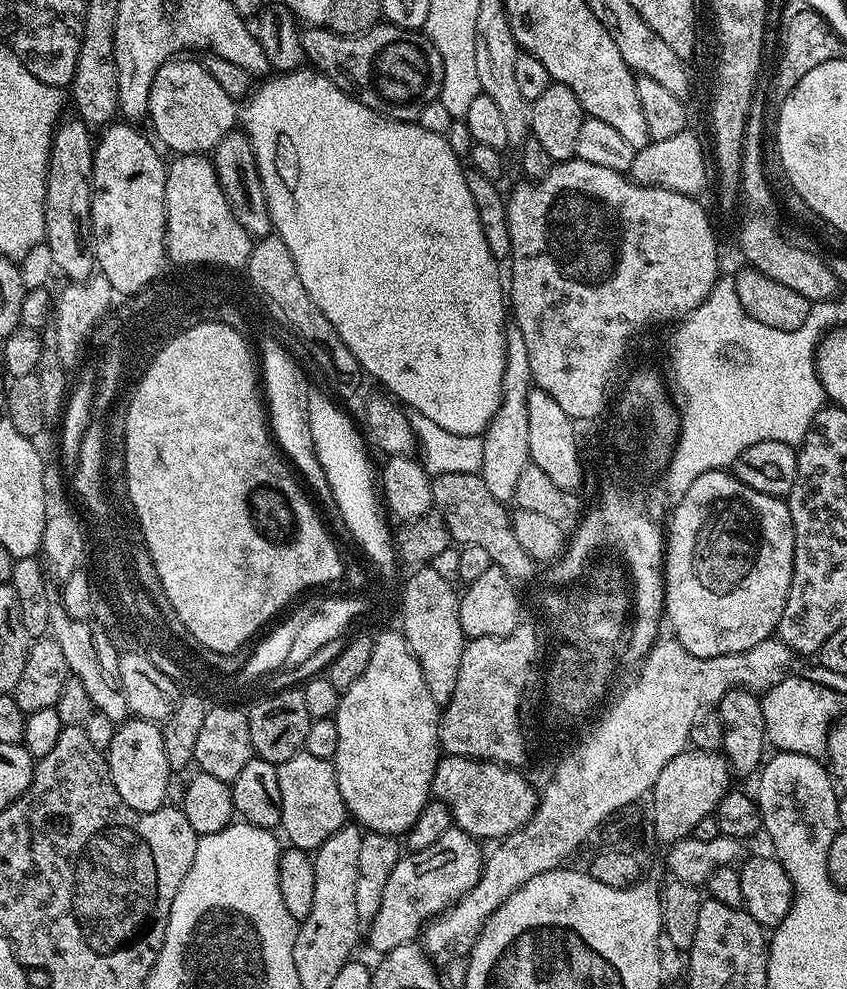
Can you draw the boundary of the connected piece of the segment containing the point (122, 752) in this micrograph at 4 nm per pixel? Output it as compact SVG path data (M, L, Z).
M129 718L119 725L114 742L108 747L106 759L110 778L122 794L122 802L139 812L153 812L165 807L168 796L170 769L166 762L166 750L162 750L161 725L151 720Z

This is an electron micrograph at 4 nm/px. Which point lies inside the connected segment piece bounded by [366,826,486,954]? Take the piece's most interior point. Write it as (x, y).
(422, 884)

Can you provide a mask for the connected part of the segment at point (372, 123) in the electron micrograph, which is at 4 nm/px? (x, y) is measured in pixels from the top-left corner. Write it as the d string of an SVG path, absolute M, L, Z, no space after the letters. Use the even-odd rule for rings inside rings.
M308 66L296 69L296 128L292 128L292 116L284 116L284 124L280 124L280 128L284 128L284 132L272 132L272 124L264 124L260 144L264 144L264 160L268 160L268 168L264 168L260 177L275 235L280 236L290 249L302 286L306 286L310 298L314 298L318 310L330 318L342 342L350 346L361 369L367 375L369 372L378 383L385 384L389 388L387 391L401 405L430 418L430 422L438 422L438 426L442 426L442 430L450 430L450 434L480 436L494 418L502 398L506 366L506 284L500 281L501 265L494 254L490 254L490 246L486 246L486 234L482 234L482 222L478 222L478 206L474 206L470 186L466 186L465 165L461 157L451 150L447 135L434 134L418 122L391 120L378 114L334 86L330 78ZM280 136L288 140L288 148L284 148L284 152L280 152Z

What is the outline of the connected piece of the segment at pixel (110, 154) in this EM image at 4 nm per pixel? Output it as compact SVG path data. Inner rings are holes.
M113 122L107 125L101 131L104 133L98 136L98 139L95 141L92 153L92 241L96 251L96 267L99 275L104 276L106 282L110 282L110 286L114 286L115 289L123 290L124 292L139 290L140 284L155 280L156 277L165 271L164 264L166 265L166 245L164 239L166 238L166 226L168 225L168 219L166 218L166 178L168 177L168 169L166 160L160 157L161 149L151 139L148 141L136 128L139 127L132 122Z

